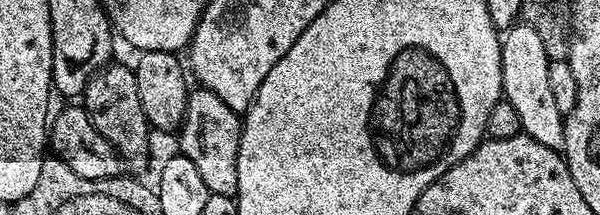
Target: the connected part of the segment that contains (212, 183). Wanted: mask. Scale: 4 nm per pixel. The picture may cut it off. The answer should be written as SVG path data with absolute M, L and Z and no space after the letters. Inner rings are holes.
M195 88L187 97L187 115L178 131L178 149L197 164L197 170L207 182L207 189L216 194L231 194L239 181L239 141L241 118L225 100L212 90Z

